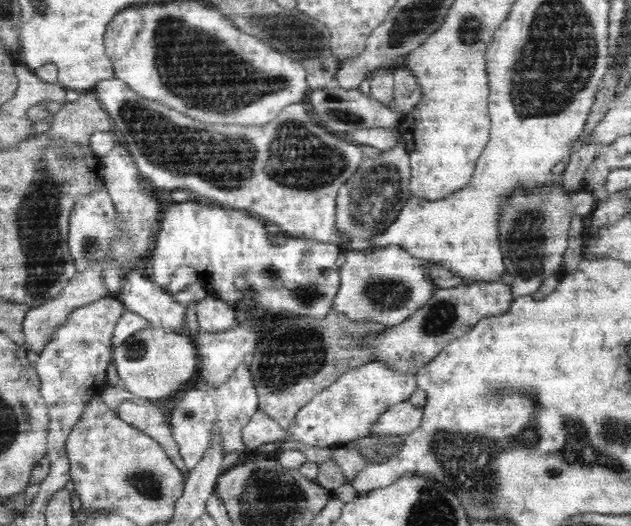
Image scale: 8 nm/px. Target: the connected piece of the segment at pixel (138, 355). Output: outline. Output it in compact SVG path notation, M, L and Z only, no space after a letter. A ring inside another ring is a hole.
M148 327L132 335L114 352L114 363L123 387L144 401L156 401L172 397L196 381L199 357L193 339L185 333L164 330L162 327Z

